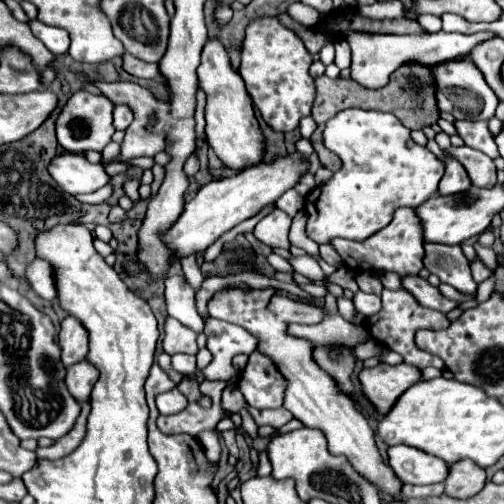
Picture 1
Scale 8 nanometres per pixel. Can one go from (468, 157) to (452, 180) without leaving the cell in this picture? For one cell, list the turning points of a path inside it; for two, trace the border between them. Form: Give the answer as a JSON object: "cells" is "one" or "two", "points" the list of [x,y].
{"cells":"two","points":[[450,158],[462,164],[473,185]]}

